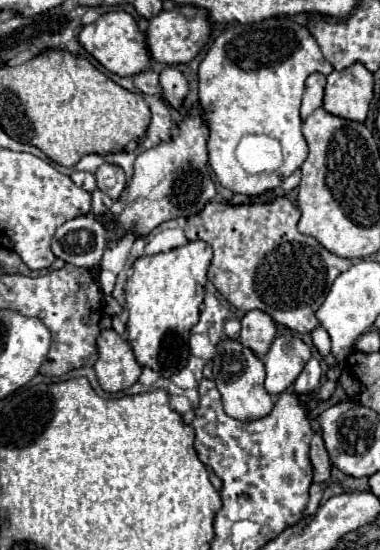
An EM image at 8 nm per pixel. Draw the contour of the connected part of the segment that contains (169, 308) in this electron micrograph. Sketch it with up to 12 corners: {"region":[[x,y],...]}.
{"region":[[212,247],[134,261],[128,341],[162,377],[190,357]]}

